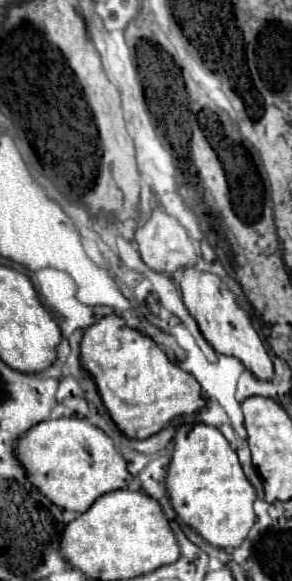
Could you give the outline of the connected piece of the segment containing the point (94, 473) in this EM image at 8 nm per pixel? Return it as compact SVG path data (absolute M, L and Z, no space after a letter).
M61 417L61 419L49 419L49 421L37 423L27 431L27 435L21 437L17 445L17 457L19 457L19 463L25 467L31 483L43 495L47 495L61 509L75 511L75 513L85 513L101 495L117 489L125 489L133 481L133 475L127 471L127 461L115 449L113 439L105 431L101 431L97 425L89 423L87 419Z

